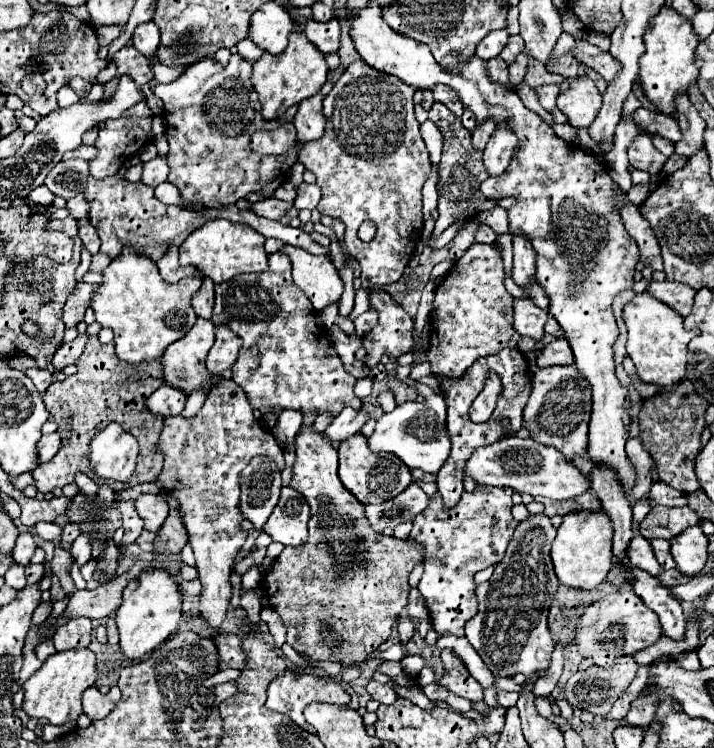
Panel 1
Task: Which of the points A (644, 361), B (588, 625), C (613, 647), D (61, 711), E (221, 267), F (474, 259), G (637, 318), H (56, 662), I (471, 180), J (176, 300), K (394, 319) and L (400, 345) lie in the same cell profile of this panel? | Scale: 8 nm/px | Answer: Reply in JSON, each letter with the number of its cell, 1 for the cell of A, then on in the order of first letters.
{"A":1,"B":2,"C":2,"D":3,"E":4,"F":5,"G":1,"H":3,"I":6,"J":7,"K":8,"L":8}

